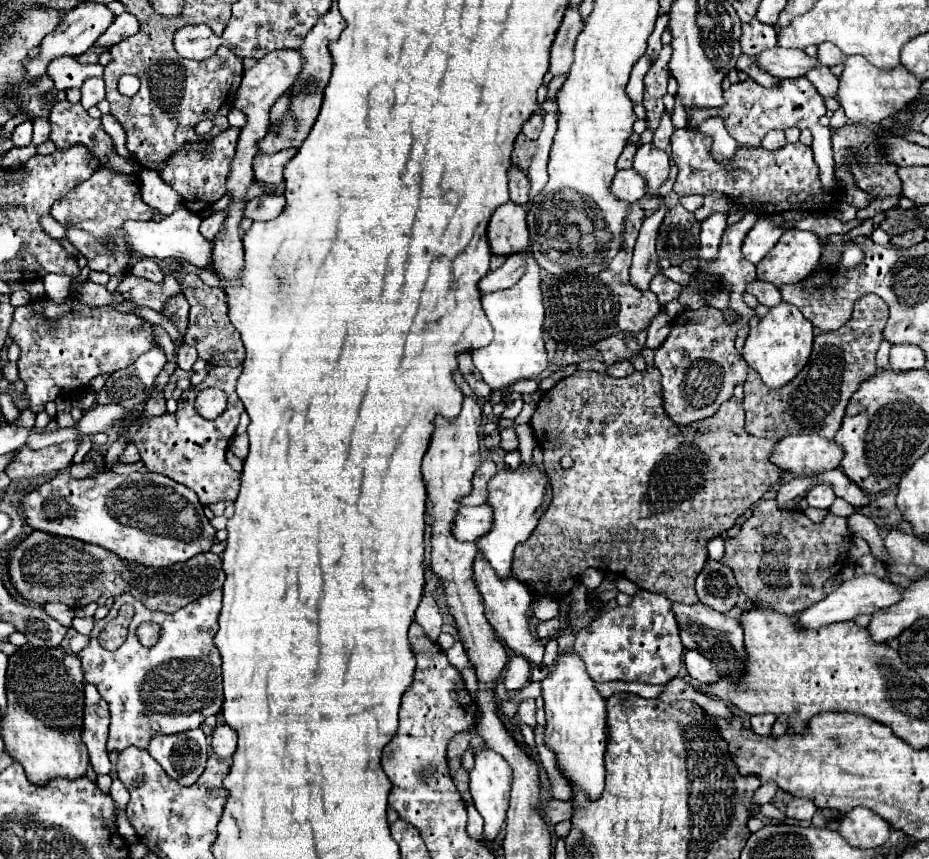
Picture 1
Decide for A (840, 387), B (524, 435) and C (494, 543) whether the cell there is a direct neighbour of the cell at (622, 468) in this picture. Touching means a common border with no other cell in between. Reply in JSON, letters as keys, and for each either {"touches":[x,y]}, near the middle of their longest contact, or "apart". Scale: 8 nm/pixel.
{"A":{"touches":[748,431]},"B":{"touches":[533,433]},"C":{"touches":[537,522]}}

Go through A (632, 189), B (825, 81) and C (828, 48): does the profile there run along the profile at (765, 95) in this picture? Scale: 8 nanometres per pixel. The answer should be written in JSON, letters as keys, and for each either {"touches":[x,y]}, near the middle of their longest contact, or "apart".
{"A":"apart","B":{"touches":[814,86]},"C":"apart"}

